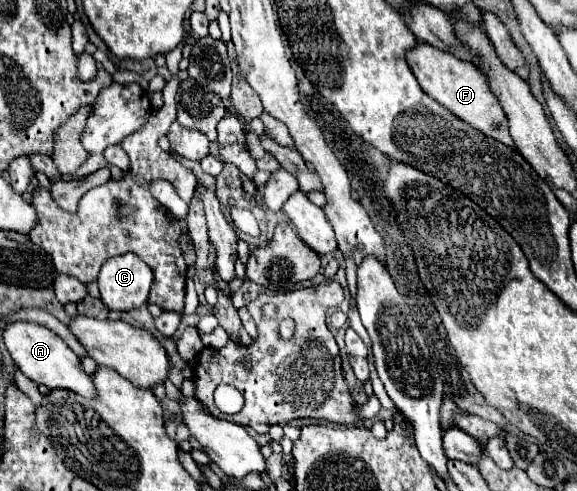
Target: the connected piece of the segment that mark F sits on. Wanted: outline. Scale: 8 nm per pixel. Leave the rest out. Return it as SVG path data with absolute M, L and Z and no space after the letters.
M418 42L414 48L410 48L406 52L406 60L408 60L408 66L410 66L412 74L416 76L420 88L430 98L434 98L438 104L442 104L446 110L450 110L456 118L464 120L466 124L480 130L482 134L486 134L506 146L514 146L510 132L508 132L508 120L506 120L500 104L496 102L496 98L490 94L486 78L480 74L480 70L472 62L464 62L464 60L456 58L454 54L448 54L440 48L428 46L424 42Z

